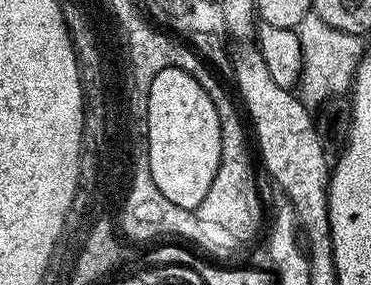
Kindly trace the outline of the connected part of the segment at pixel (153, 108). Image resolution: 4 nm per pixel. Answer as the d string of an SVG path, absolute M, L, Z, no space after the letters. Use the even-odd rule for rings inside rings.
M166 67L157 71L152 80L146 116L148 160L156 188L160 188L160 192L164 192L164 196L168 196L172 204L197 211L204 196L208 196L208 188L212 188L216 168L220 168L220 116L216 116L216 104L212 104L212 96L208 96L208 92L204 92L204 88L196 84L188 71Z

